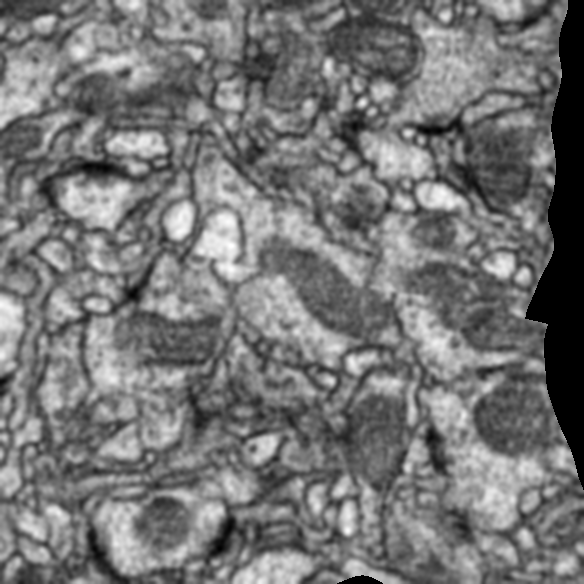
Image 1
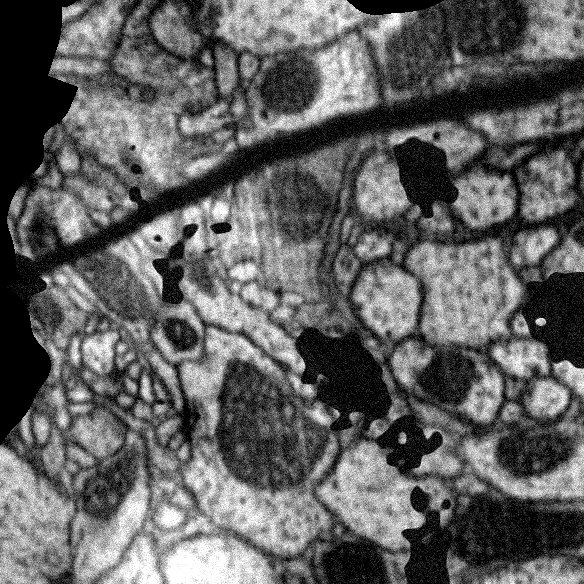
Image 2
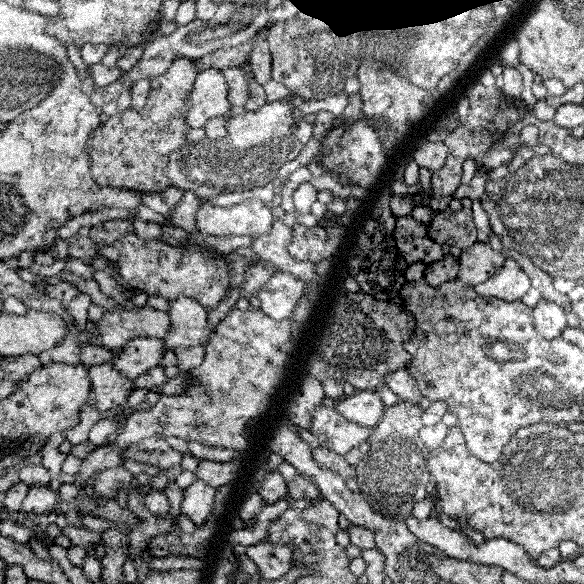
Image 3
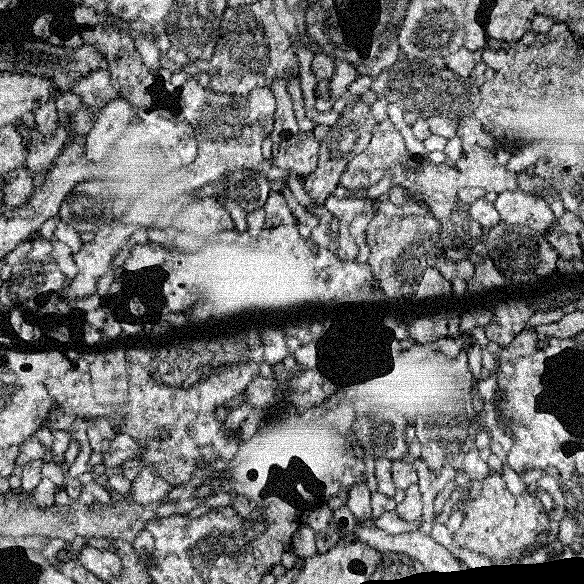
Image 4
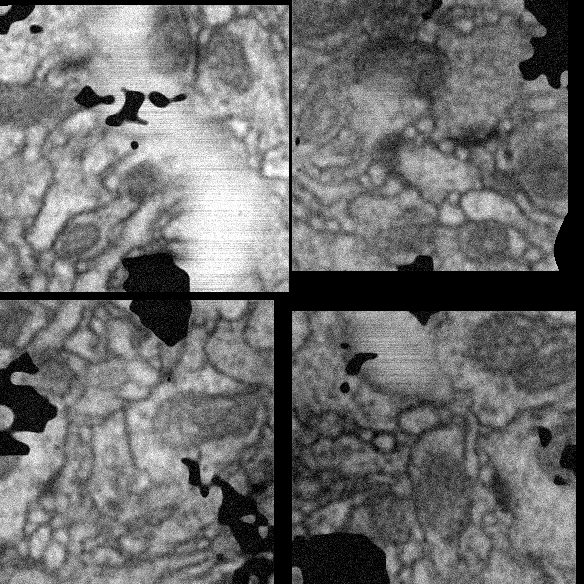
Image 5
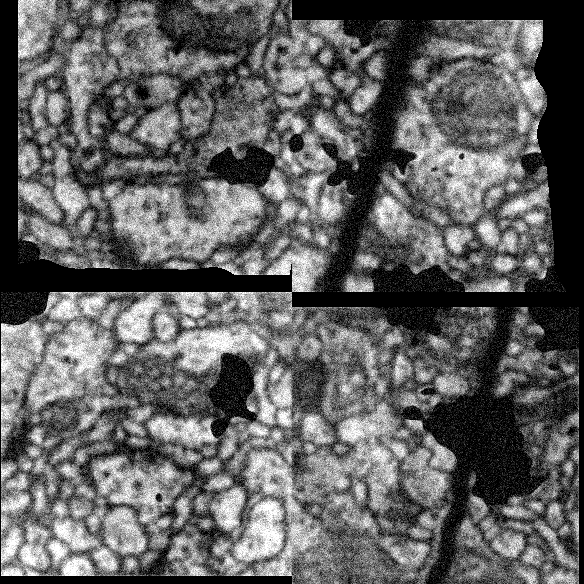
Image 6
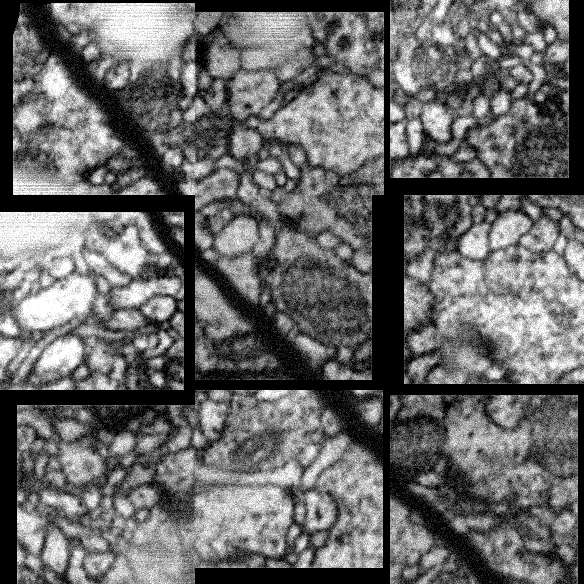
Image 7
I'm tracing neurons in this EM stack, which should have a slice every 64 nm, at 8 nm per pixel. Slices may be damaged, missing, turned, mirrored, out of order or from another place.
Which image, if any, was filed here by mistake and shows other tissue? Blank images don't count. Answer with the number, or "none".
2

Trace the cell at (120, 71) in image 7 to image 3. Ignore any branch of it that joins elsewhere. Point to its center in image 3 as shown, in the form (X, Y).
(140, 91)

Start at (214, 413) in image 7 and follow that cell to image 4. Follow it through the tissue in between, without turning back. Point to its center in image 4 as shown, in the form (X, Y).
(145, 489)

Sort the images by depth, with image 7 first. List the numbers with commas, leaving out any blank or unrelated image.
7, 3, 6, 1, 5, 4

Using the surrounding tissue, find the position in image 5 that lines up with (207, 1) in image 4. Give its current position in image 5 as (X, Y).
(182, 27)

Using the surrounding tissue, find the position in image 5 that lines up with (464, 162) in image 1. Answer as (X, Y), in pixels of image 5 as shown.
(507, 169)

